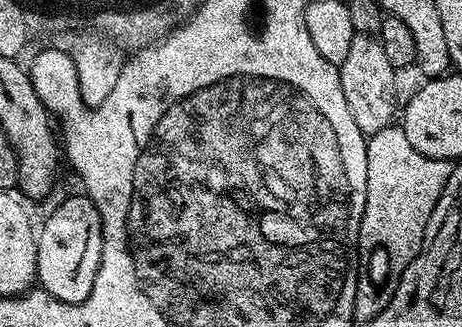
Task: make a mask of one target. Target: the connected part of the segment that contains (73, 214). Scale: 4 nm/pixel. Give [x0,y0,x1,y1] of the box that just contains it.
[36,193,102,303]

